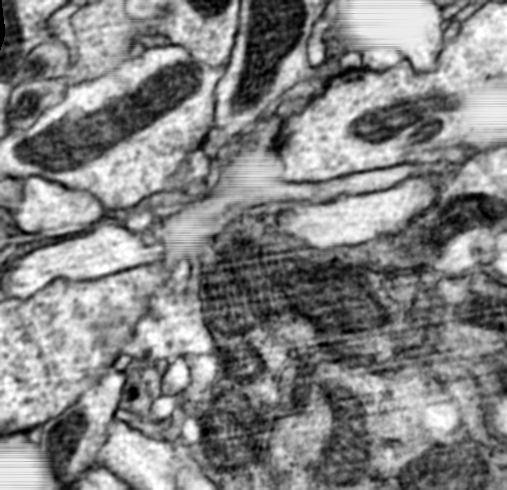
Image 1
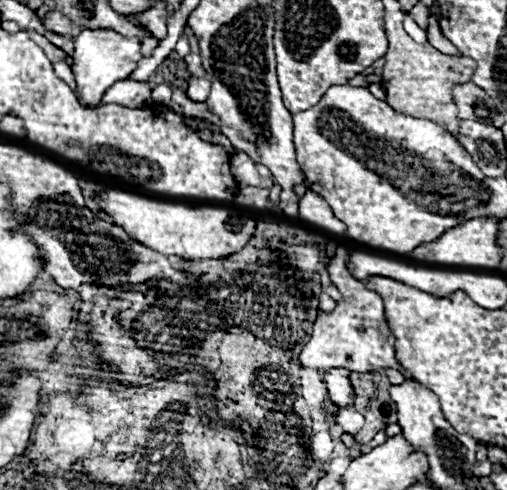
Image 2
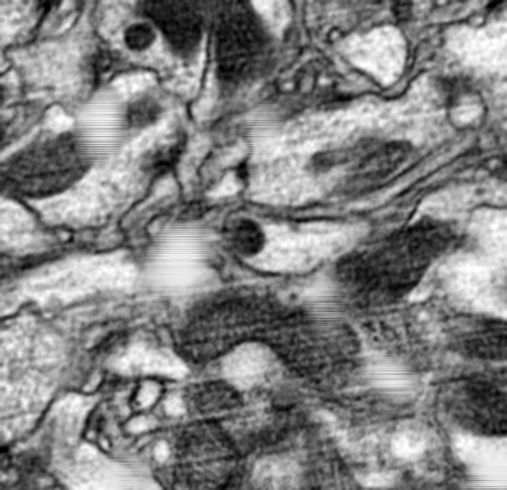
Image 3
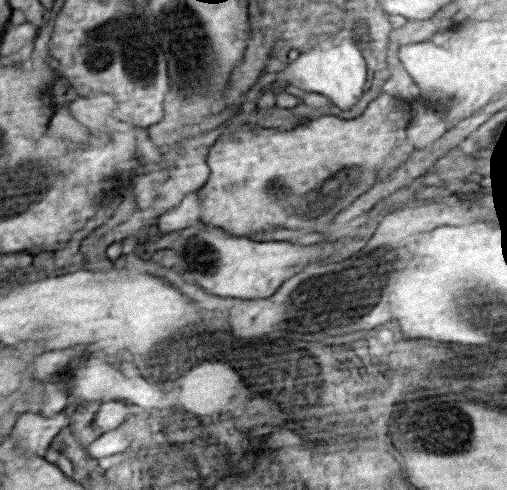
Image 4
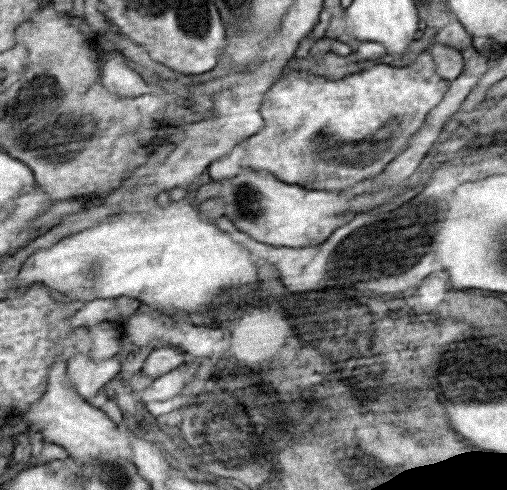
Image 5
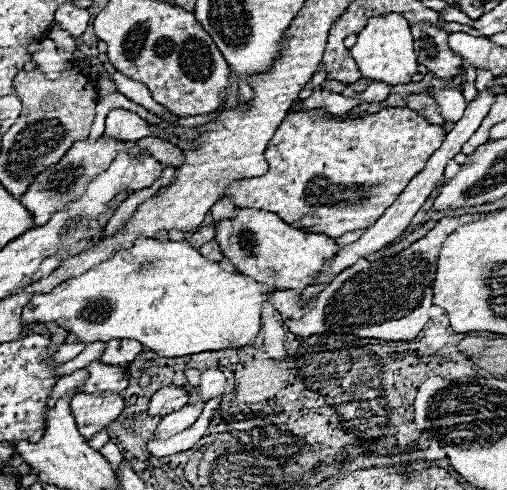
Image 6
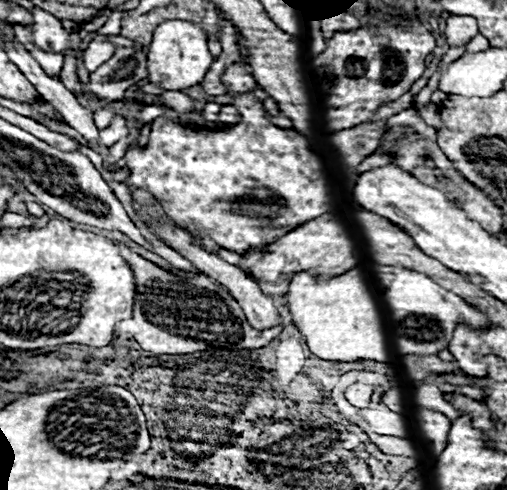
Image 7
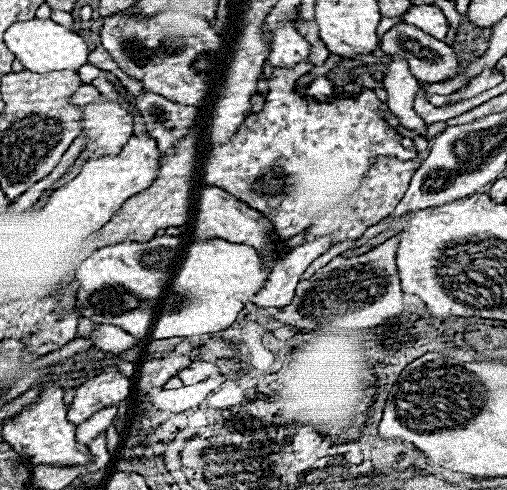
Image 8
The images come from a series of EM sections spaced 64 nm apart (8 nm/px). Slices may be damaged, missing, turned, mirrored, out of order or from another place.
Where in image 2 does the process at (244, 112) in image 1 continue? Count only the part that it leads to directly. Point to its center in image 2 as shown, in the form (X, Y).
(234, 28)

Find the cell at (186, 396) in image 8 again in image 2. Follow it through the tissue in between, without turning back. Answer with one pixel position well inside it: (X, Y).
(350, 422)

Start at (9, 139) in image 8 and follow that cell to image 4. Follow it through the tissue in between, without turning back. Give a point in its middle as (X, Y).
(17, 100)

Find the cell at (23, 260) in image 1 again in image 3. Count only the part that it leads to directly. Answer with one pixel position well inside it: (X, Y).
(78, 277)

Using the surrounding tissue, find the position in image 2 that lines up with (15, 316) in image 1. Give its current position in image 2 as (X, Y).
(502, 329)

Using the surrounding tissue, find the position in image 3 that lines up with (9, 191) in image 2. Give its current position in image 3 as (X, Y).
(482, 215)

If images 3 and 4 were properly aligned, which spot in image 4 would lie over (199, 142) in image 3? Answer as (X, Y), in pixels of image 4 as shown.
(159, 165)

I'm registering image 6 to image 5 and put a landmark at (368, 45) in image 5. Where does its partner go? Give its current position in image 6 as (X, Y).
(371, 87)

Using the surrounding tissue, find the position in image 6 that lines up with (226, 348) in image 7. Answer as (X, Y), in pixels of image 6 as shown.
(336, 337)

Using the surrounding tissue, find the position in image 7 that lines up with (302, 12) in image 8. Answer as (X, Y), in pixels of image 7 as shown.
(223, 41)

